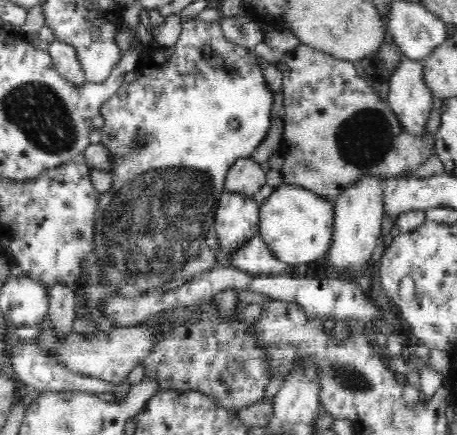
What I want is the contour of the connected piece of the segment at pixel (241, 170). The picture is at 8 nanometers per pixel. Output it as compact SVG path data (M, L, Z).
M251 157L238 159L227 173L224 190L252 197L266 184L266 172L267 168Z

